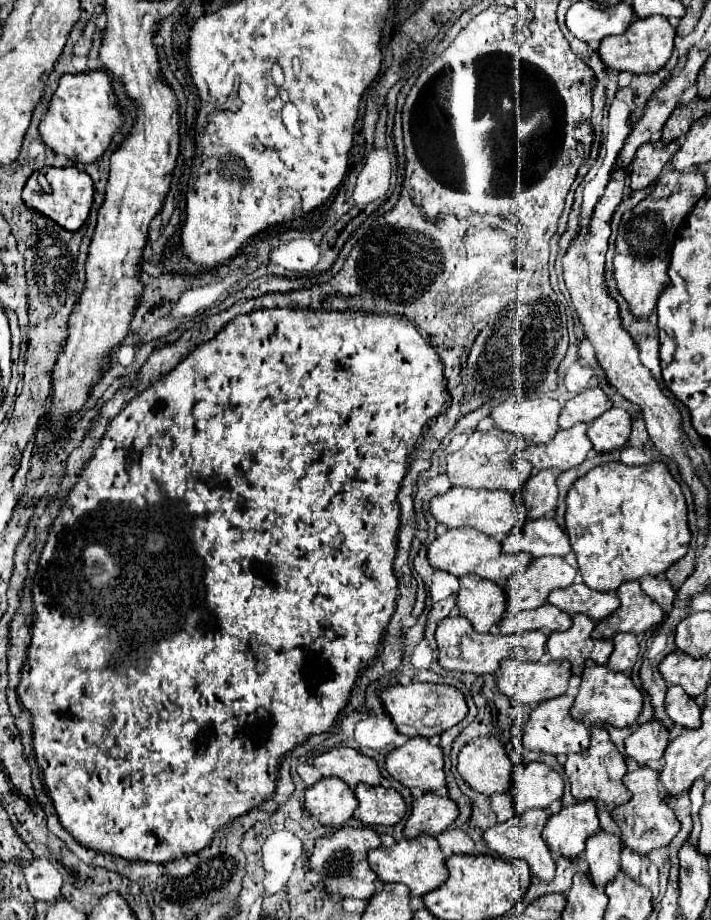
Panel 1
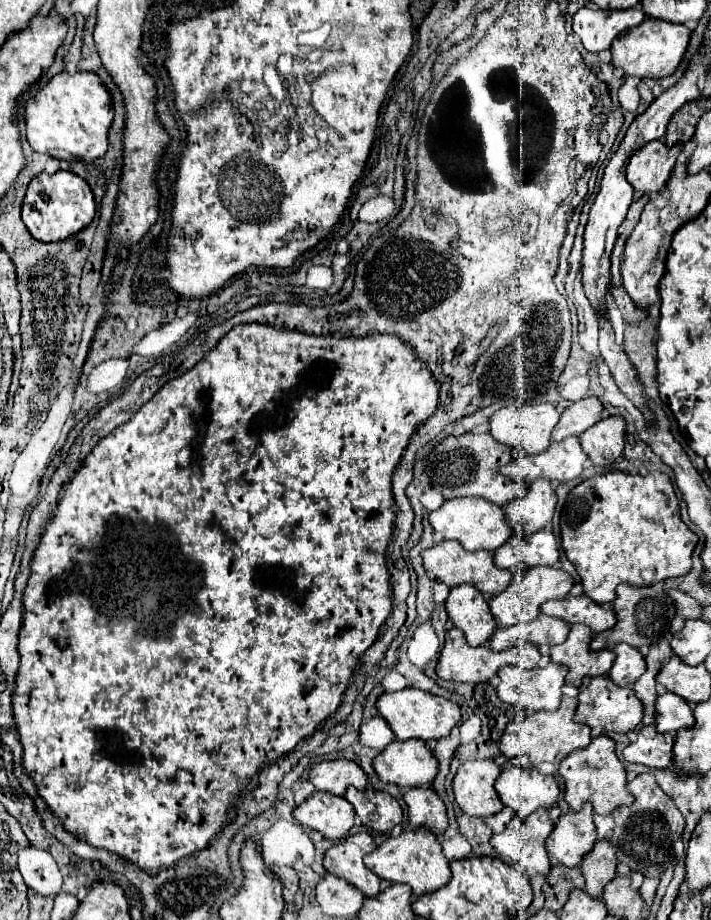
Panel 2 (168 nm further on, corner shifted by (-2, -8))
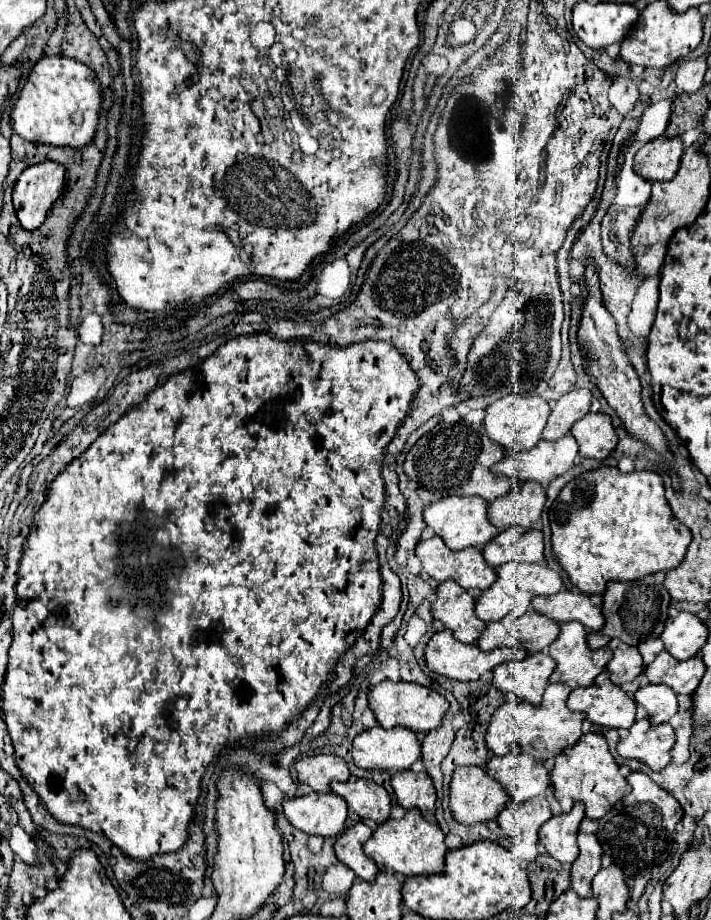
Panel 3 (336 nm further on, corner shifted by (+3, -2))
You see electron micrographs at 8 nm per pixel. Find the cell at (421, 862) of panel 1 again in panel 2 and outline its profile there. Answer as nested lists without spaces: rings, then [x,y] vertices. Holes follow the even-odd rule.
[[[427,828],[405,830],[397,838],[387,838],[381,846],[377,846],[371,854],[365,856],[365,866],[383,880],[411,886],[415,896],[435,892],[443,888],[451,878],[449,862],[443,856],[437,838]]]

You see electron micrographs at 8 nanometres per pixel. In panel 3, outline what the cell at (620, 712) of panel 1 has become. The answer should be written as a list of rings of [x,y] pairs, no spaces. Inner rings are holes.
[[[606,672],[598,674],[592,686],[574,688],[570,692],[566,704],[570,710],[584,712],[592,724],[600,724],[600,726],[608,726],[608,728],[630,728],[636,718],[636,702],[620,686],[612,684],[610,678],[606,676]]]

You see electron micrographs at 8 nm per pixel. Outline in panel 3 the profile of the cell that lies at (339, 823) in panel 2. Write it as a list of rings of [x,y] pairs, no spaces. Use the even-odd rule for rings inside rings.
[[[310,792],[284,800],[284,814],[294,828],[328,838],[342,832],[348,808],[340,796]]]

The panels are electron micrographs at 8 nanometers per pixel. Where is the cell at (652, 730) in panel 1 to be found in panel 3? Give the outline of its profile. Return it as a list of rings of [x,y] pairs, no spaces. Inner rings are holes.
[[[648,718],[636,720],[630,734],[618,742],[618,754],[622,758],[638,760],[652,770],[662,770],[670,762],[670,750],[676,742],[674,728],[670,724],[650,726]]]

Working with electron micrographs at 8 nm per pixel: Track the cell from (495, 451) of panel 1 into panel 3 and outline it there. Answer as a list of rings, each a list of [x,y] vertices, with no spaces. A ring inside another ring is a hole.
[[[456,422],[452,426],[438,424],[434,430],[424,434],[408,452],[404,460],[404,472],[410,480],[416,480],[422,488],[430,490],[436,498],[446,496],[480,496],[488,502],[504,496],[512,480],[490,472],[490,466],[502,460],[502,446],[492,442],[482,424],[468,426],[466,422]]]

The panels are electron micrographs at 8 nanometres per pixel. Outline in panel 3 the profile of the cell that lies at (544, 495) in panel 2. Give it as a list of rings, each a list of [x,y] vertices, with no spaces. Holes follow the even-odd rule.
[[[526,482],[516,494],[508,492],[506,496],[494,500],[488,506],[488,520],[500,532],[510,526],[516,526],[522,532],[526,532],[534,522],[540,520],[544,502],[546,490],[540,484]]]

